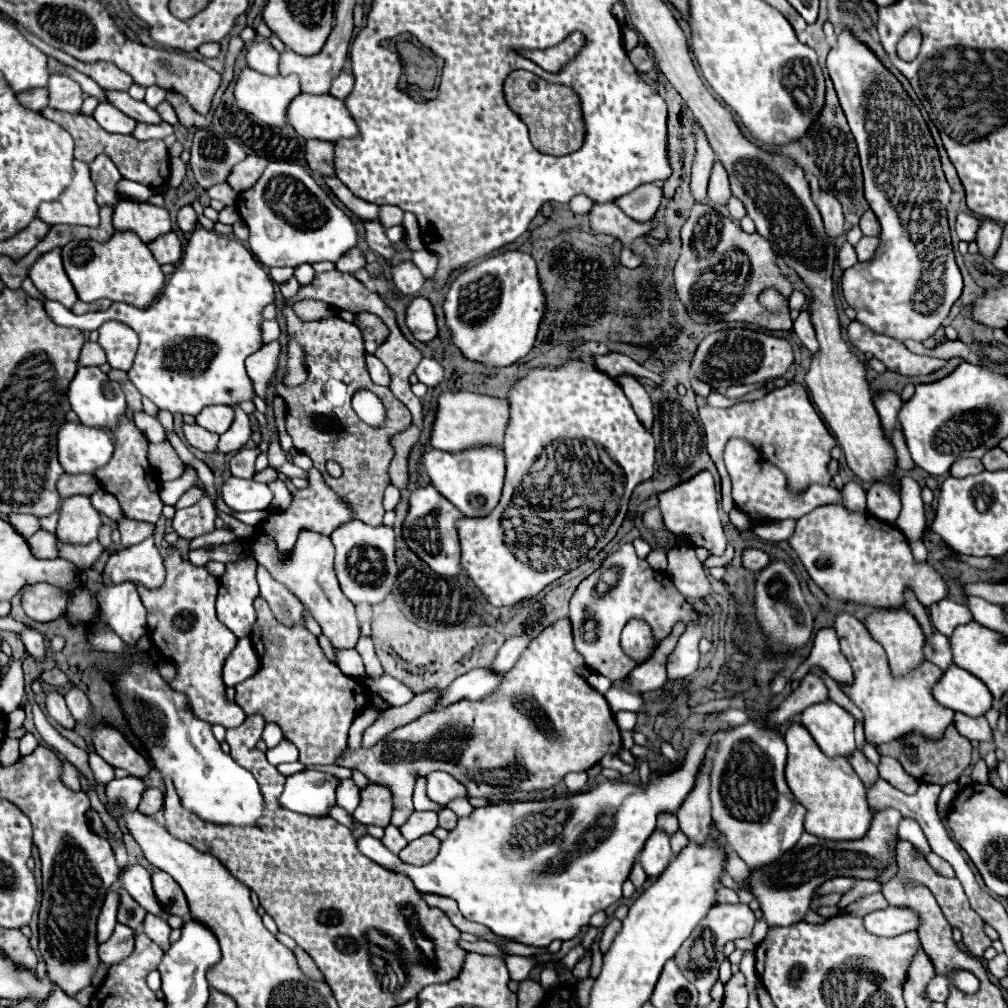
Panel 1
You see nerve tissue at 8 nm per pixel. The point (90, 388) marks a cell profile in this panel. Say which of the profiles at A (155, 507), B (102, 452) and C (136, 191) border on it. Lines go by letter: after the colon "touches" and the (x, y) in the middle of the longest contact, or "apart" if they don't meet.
A: touches (118, 421)
B: touches (92, 426)
C: apart

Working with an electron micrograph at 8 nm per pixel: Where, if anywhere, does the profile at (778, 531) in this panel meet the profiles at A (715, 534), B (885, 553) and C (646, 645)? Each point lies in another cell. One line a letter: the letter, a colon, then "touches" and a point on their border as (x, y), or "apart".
A: apart
B: touches (793, 530)
C: apart

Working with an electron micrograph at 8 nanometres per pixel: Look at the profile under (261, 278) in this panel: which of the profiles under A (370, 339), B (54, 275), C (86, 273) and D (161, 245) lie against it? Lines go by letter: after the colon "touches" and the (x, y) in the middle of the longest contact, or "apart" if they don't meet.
A: apart
B: touches (59, 302)
C: touches (142, 307)
D: touches (180, 258)

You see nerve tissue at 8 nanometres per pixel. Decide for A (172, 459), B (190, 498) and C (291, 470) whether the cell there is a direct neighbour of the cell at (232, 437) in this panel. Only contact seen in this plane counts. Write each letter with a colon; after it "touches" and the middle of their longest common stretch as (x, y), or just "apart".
A: apart
B: apart
C: apart

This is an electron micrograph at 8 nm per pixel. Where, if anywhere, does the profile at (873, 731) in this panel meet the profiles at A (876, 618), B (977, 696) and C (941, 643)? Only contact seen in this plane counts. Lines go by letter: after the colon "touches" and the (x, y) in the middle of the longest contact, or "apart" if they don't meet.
A: touches (887, 655)
B: touches (937, 700)
C: touches (935, 664)

